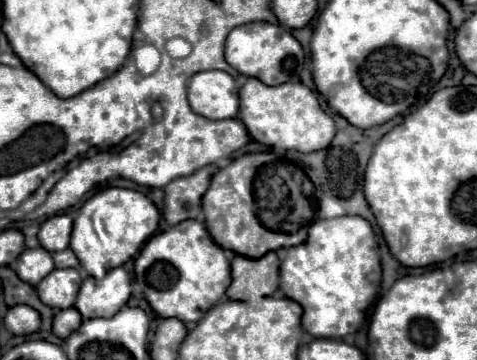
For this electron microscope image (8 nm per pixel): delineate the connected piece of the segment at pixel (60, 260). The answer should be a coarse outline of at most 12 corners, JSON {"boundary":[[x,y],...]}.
{"boundary":[[71,249],[53,253],[55,267],[79,267]]}

